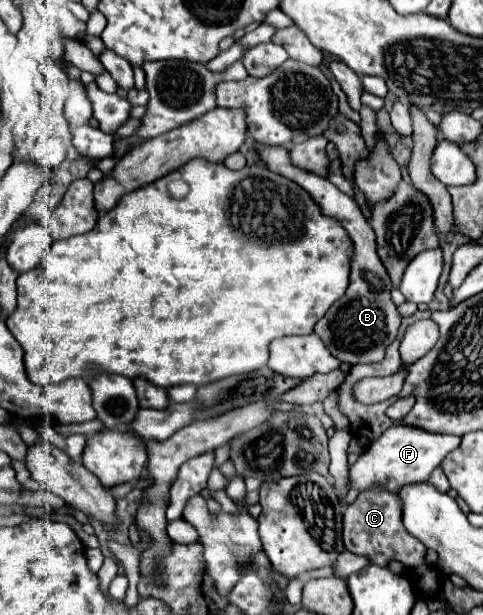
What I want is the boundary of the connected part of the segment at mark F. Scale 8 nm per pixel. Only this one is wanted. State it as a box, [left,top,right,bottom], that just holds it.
[350,425,460,493]

